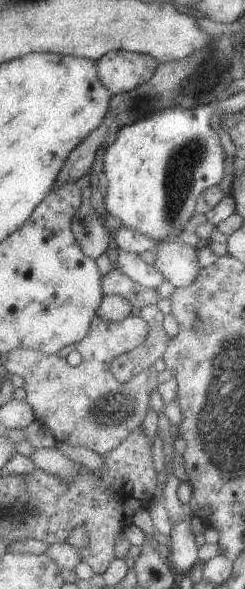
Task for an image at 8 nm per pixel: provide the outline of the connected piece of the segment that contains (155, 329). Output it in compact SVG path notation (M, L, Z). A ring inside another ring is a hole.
M144 304L139 309L138 315L148 323L148 336L135 349L120 354L111 362L110 370L121 383L131 380L132 376L153 366L157 358L162 358L170 341L161 327L164 314L155 305Z

